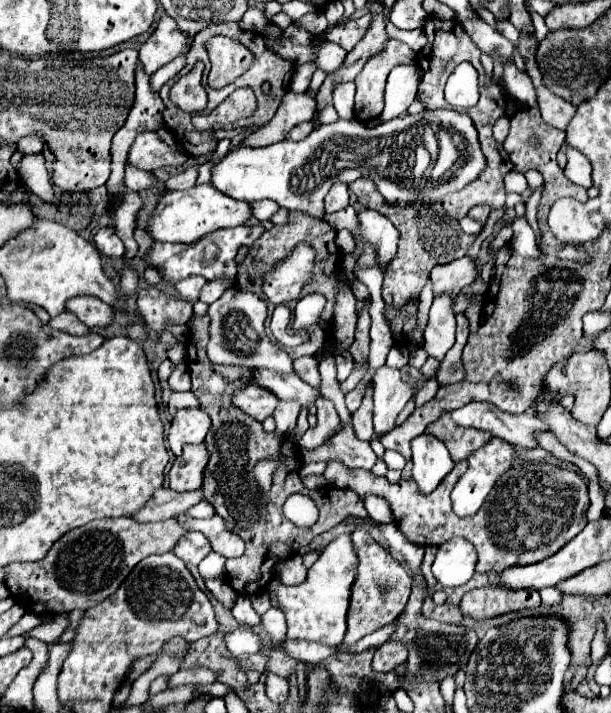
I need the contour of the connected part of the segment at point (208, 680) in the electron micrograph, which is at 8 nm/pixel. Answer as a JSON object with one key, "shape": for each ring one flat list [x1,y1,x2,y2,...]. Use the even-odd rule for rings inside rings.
{"shape":[[192,666,188,670,180,670,174,676,170,676,170,688,180,686,180,684,214,684,216,672,204,666]]}

